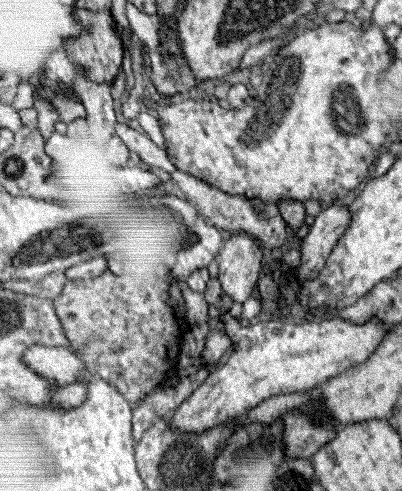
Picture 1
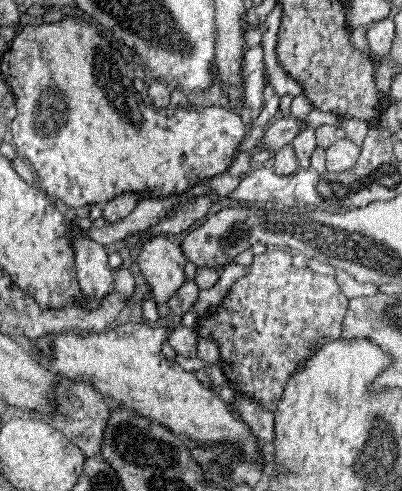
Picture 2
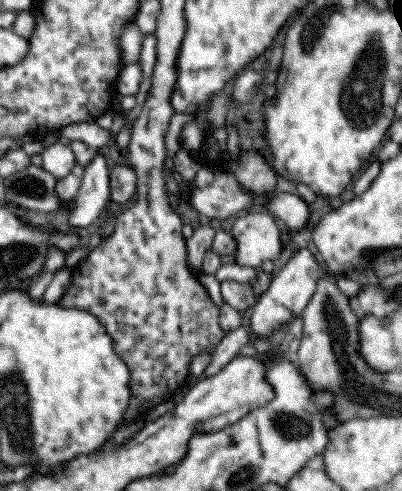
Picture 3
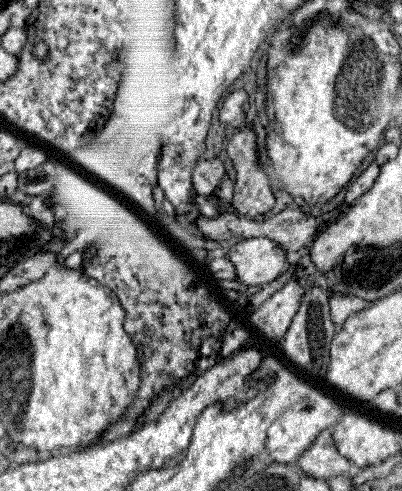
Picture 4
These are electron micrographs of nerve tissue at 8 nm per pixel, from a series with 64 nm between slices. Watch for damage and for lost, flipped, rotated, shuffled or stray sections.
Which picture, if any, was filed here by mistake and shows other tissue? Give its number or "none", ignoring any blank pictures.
none

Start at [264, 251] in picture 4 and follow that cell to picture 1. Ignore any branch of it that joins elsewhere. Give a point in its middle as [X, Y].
[241, 264]

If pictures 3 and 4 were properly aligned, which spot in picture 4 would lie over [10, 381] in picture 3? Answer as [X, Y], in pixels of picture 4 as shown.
[15, 364]

